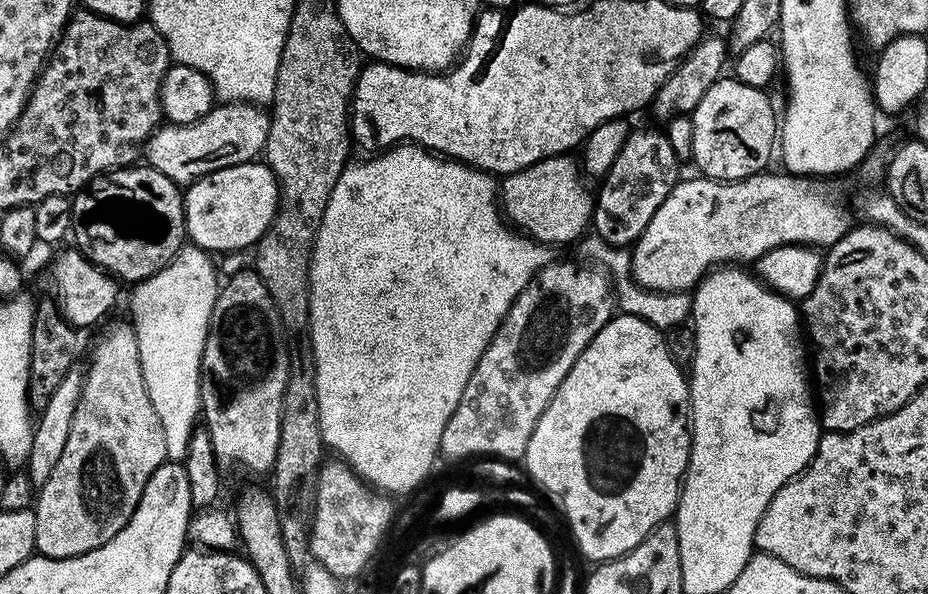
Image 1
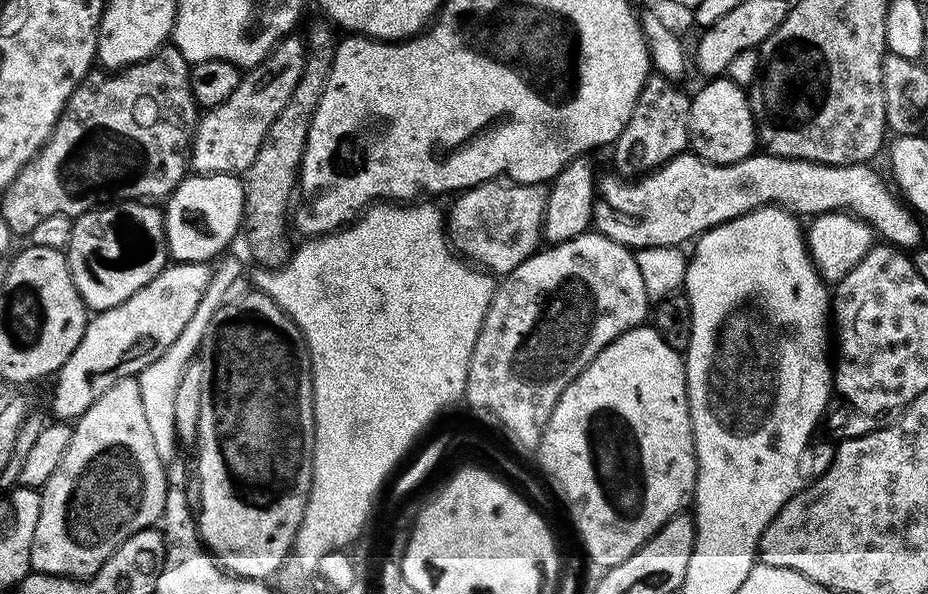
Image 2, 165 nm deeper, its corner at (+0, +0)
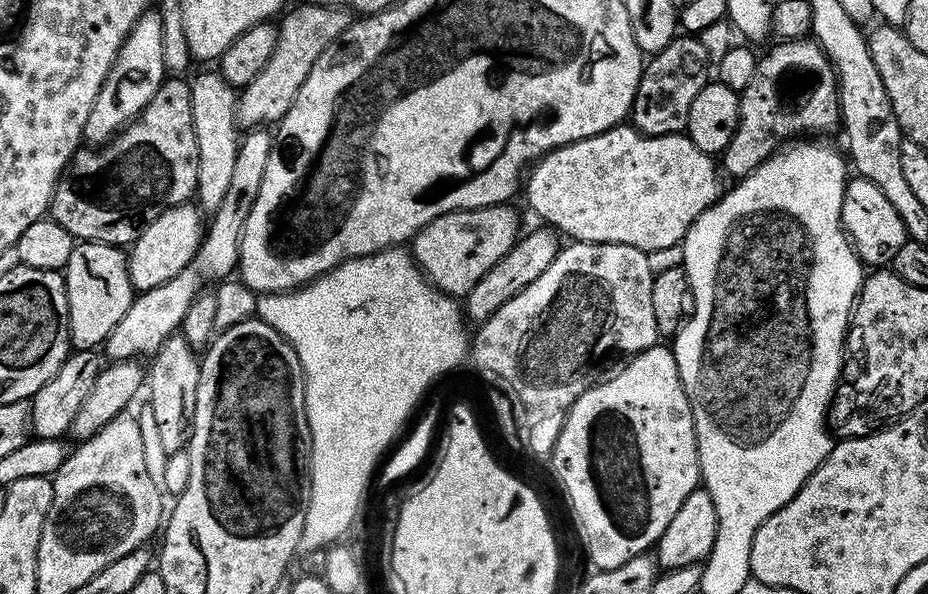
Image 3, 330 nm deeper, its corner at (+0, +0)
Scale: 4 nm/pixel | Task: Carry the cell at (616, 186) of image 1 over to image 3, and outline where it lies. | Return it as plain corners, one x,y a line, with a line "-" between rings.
692,34
677,35
645,63
630,113
631,127
640,135
679,136
687,133
690,106
710,80
708,48
700,40
703,39

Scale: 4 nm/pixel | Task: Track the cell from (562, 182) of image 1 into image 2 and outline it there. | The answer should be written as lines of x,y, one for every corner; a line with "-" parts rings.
504,178
484,180
464,189
453,200
452,209
446,212
448,243
473,265
503,278
541,247
548,201
545,185
517,184

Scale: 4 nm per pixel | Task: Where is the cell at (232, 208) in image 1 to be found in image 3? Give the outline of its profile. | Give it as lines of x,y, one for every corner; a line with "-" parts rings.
191,203
179,204
167,208
161,216
154,218
154,222
150,222
150,226
144,228
127,253
130,282
137,293
154,290
154,286
170,282
174,274
191,265
202,239
200,216
202,217
202,212
199,207

